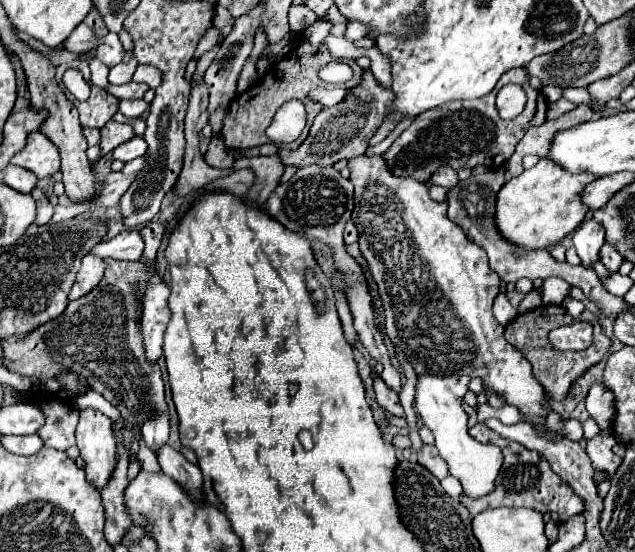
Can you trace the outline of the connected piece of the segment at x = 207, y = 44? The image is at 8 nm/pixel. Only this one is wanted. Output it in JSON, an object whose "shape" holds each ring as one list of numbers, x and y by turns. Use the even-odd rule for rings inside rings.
{"shape":[[214,26,214,28,208,28,208,34,204,34,204,38,200,40,196,52,194,52,194,60,200,60,208,50,212,50,214,46,218,46,222,40,222,34,220,30]]}

